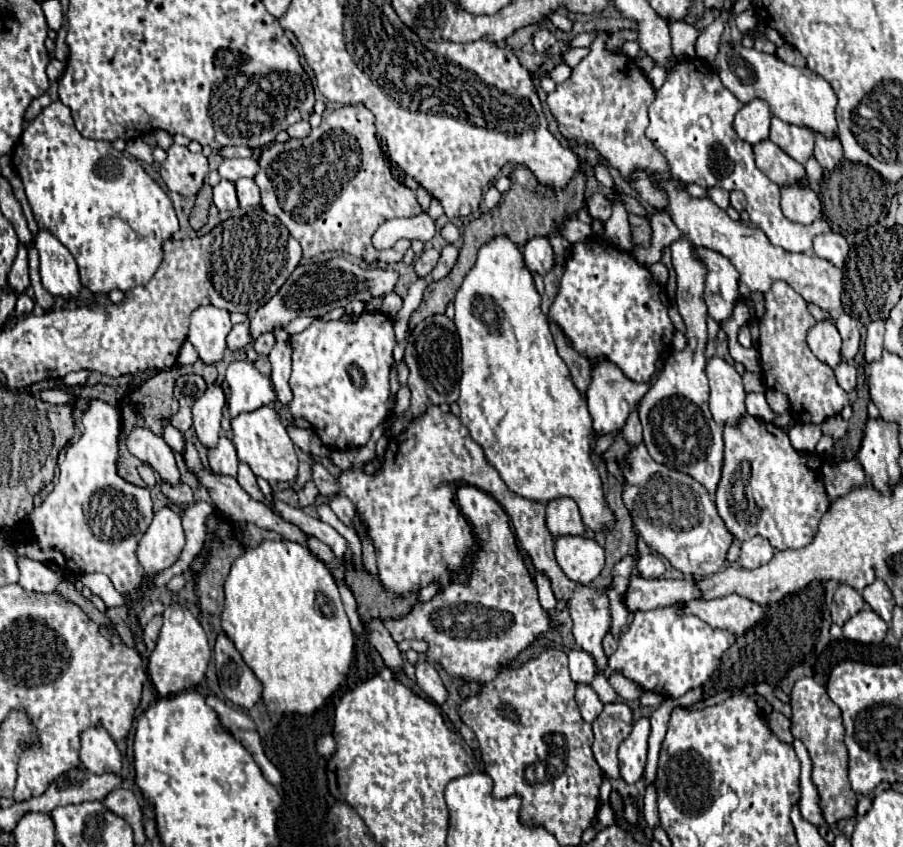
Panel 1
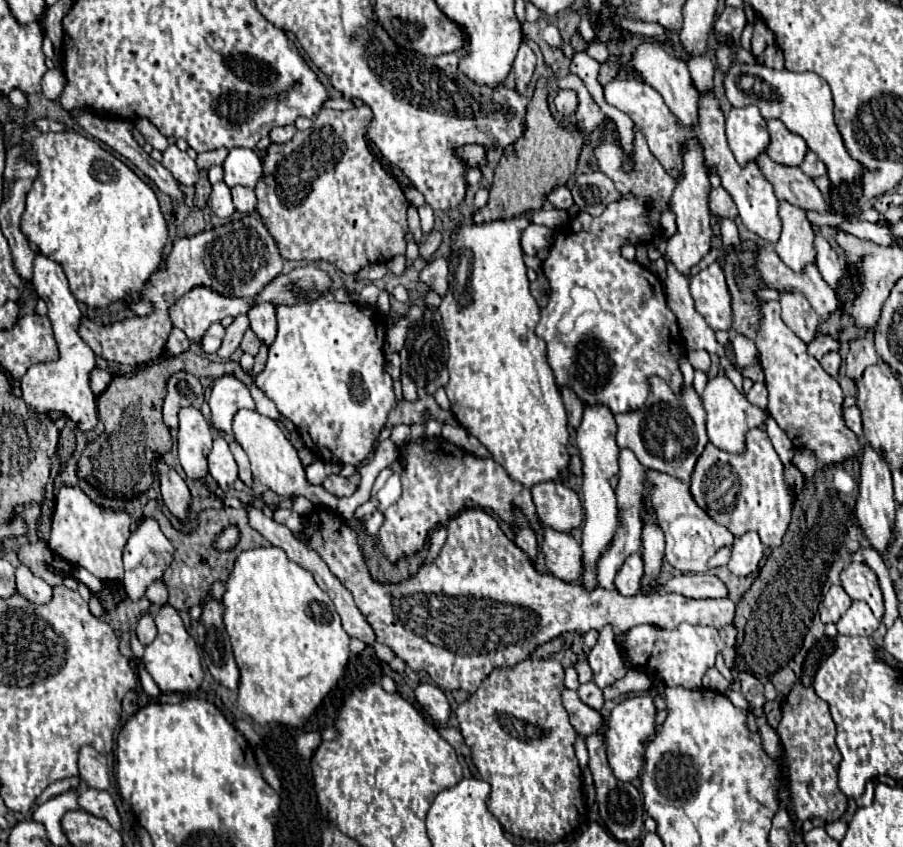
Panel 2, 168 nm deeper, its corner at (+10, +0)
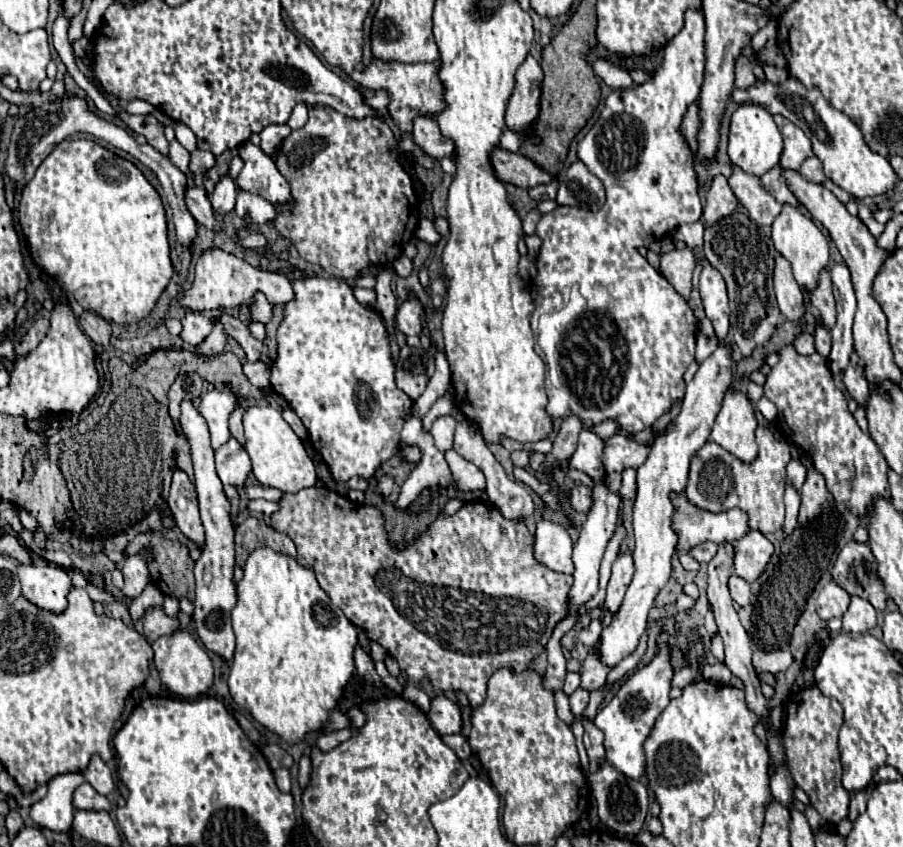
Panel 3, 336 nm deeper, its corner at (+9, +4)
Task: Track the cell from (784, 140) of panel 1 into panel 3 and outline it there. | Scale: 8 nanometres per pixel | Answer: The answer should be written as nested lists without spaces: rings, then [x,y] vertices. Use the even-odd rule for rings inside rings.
[[[774,115],[774,123],[778,125],[778,129],[780,129],[782,137],[784,137],[784,151],[782,151],[782,157],[780,157],[780,165],[784,169],[798,171],[800,165],[810,155],[814,155],[812,153],[812,143],[806,137],[806,133],[800,127],[796,127],[794,123],[790,123],[786,117]]]

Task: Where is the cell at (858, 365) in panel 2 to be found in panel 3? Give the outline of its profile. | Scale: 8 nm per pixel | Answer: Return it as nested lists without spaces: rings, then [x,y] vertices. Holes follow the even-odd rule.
[[[854,355],[850,359],[850,365],[846,369],[846,375],[844,375],[844,385],[850,393],[850,397],[858,403],[858,405],[866,405],[868,403],[868,397],[870,397],[870,387],[868,387],[868,381],[862,377],[862,371],[858,369],[858,357]]]

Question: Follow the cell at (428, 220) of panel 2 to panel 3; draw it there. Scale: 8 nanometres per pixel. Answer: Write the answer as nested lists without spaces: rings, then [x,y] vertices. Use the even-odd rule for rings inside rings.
[[[422,219],[422,221],[418,223],[416,237],[422,239],[422,241],[426,241],[426,243],[430,243],[430,245],[436,245],[436,243],[442,239],[442,237],[438,235],[438,231],[434,229],[434,223],[432,223],[430,219]]]

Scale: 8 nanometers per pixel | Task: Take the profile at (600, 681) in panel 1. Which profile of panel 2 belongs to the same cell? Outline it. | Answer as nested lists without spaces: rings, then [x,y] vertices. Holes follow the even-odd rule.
[[[593,681],[581,685],[577,693],[579,693],[579,697],[581,697],[581,701],[583,701],[585,705],[589,705],[589,707],[593,707],[593,709],[597,709],[597,711],[599,711],[599,709],[603,707],[603,703],[605,703],[603,691],[601,691]]]

